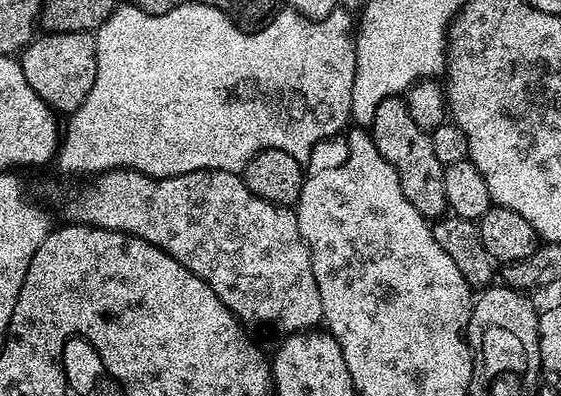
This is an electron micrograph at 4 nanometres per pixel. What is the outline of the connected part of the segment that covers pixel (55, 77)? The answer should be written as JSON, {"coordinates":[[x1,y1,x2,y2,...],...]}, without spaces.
{"coordinates":[[51,32,39,35,26,45,20,56,24,78,28,78,28,86,32,86,32,90,36,90,36,94,40,94,40,98,45,104,58,114,63,114,62,112,73,114,84,102,84,98,88,98,88,94,96,82,97,61,94,36,89,32]]}

